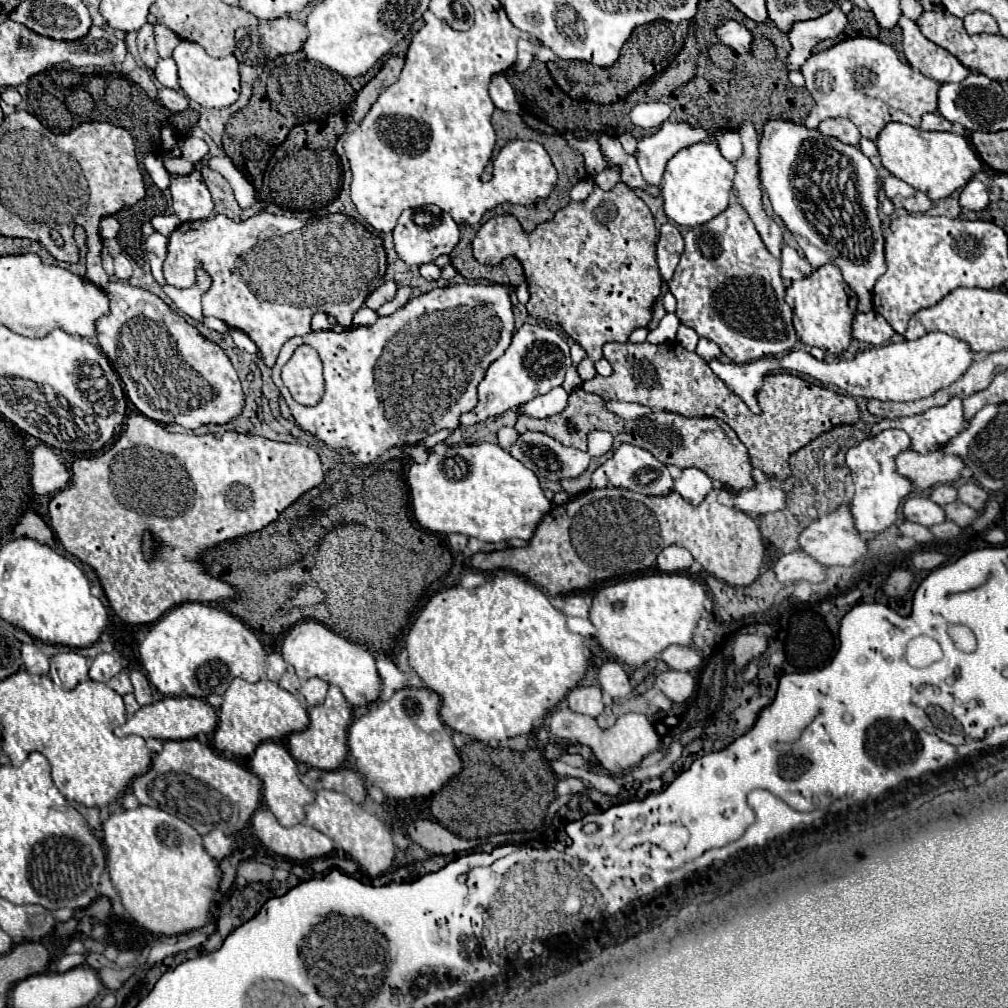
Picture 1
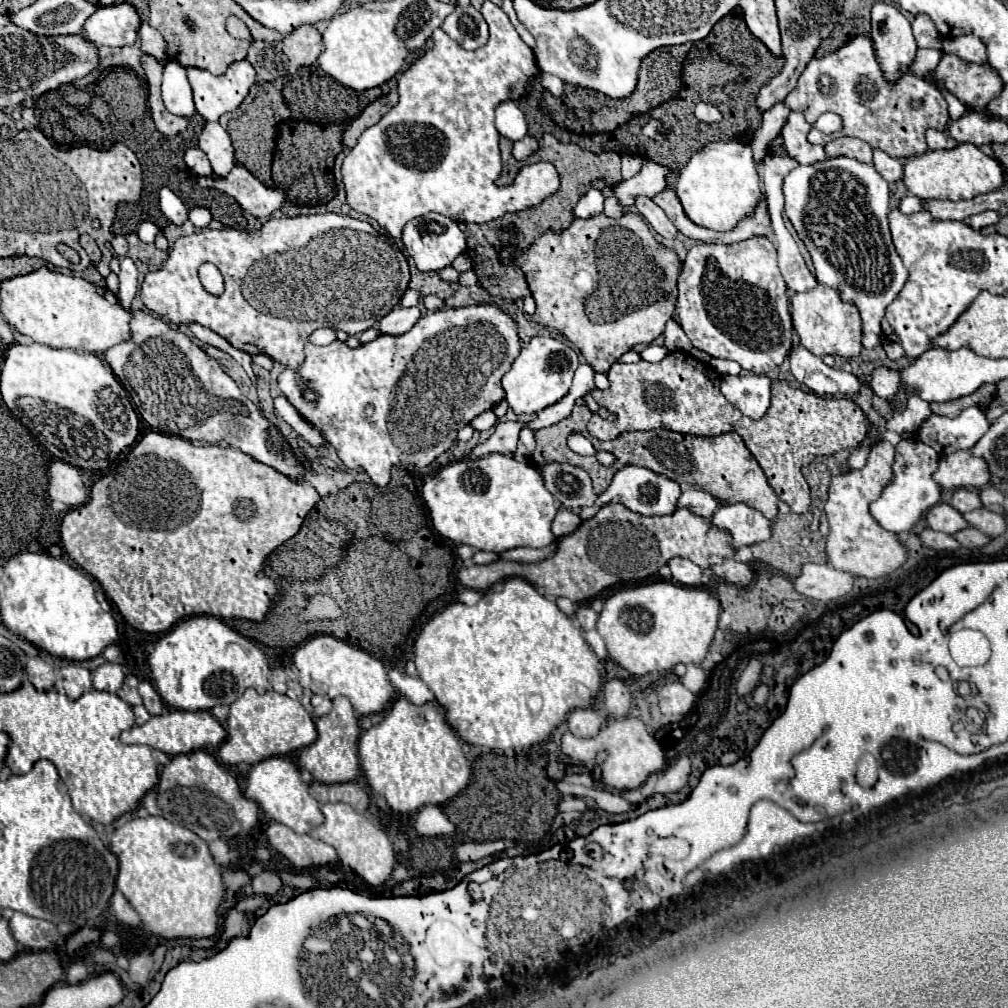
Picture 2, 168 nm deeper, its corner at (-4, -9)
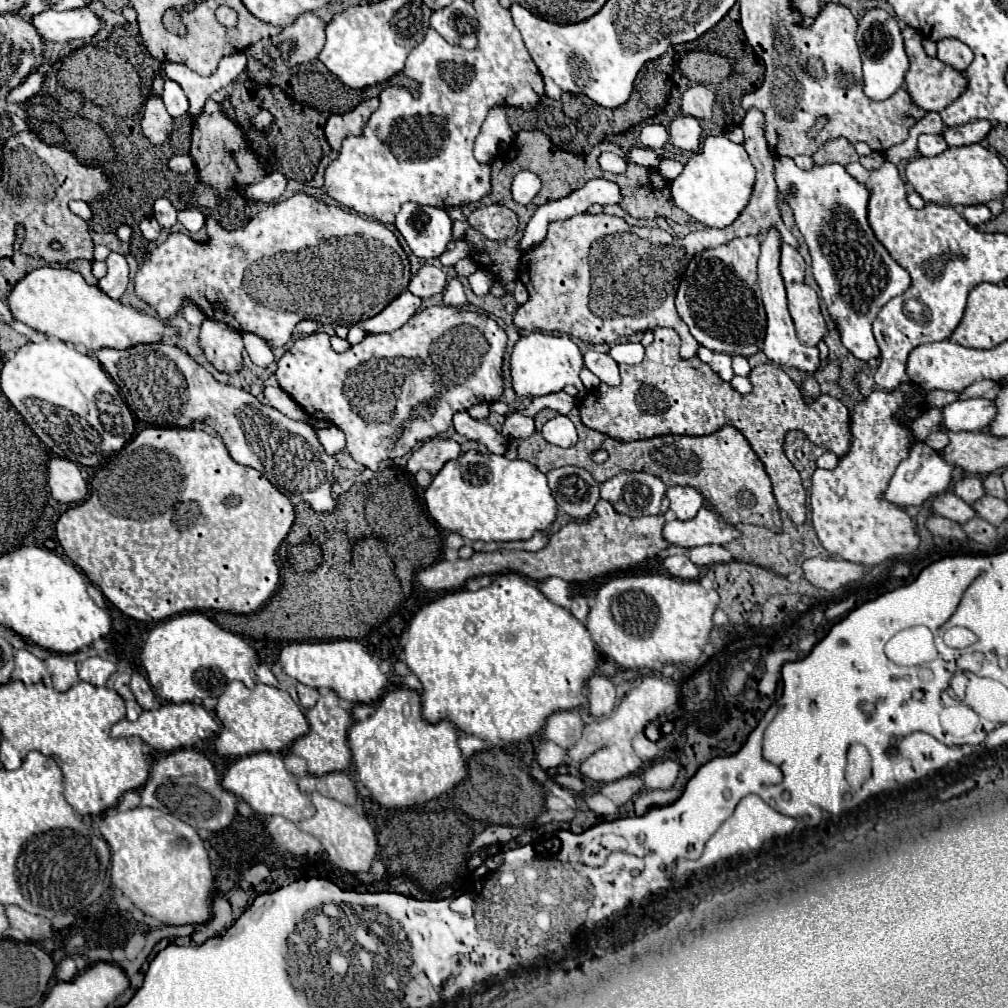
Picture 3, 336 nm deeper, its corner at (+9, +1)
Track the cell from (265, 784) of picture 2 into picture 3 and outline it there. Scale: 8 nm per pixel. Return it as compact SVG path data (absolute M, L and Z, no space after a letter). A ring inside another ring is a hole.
M262 751L240 757L236 763L230 765L228 773L222 779L222 787L226 787L226 791L234 793L236 797L242 797L260 815L282 815L294 823L314 815L314 805L310 803L310 797L298 789L296 777L286 771L282 755L278 753Z

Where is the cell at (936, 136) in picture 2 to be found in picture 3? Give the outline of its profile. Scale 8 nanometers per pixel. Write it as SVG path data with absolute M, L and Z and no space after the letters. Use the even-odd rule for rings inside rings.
M920 135L918 137L918 153L926 155L926 157L934 157L940 155L942 151L946 151L948 145L942 139L942 135Z

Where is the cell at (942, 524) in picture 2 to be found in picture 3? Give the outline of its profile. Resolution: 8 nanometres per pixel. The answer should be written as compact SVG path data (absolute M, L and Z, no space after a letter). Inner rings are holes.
M954 493L936 495L932 501L932 513L946 517L950 521L956 521L956 523L966 523L976 515L976 511L968 503L958 499Z

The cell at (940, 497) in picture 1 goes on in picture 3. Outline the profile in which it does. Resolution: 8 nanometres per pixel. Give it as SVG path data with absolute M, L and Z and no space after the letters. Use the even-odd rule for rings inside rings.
M964 477L954 485L954 493L966 501L966 503L974 503L976 499L984 497L984 487L982 487L982 479L980 477Z

